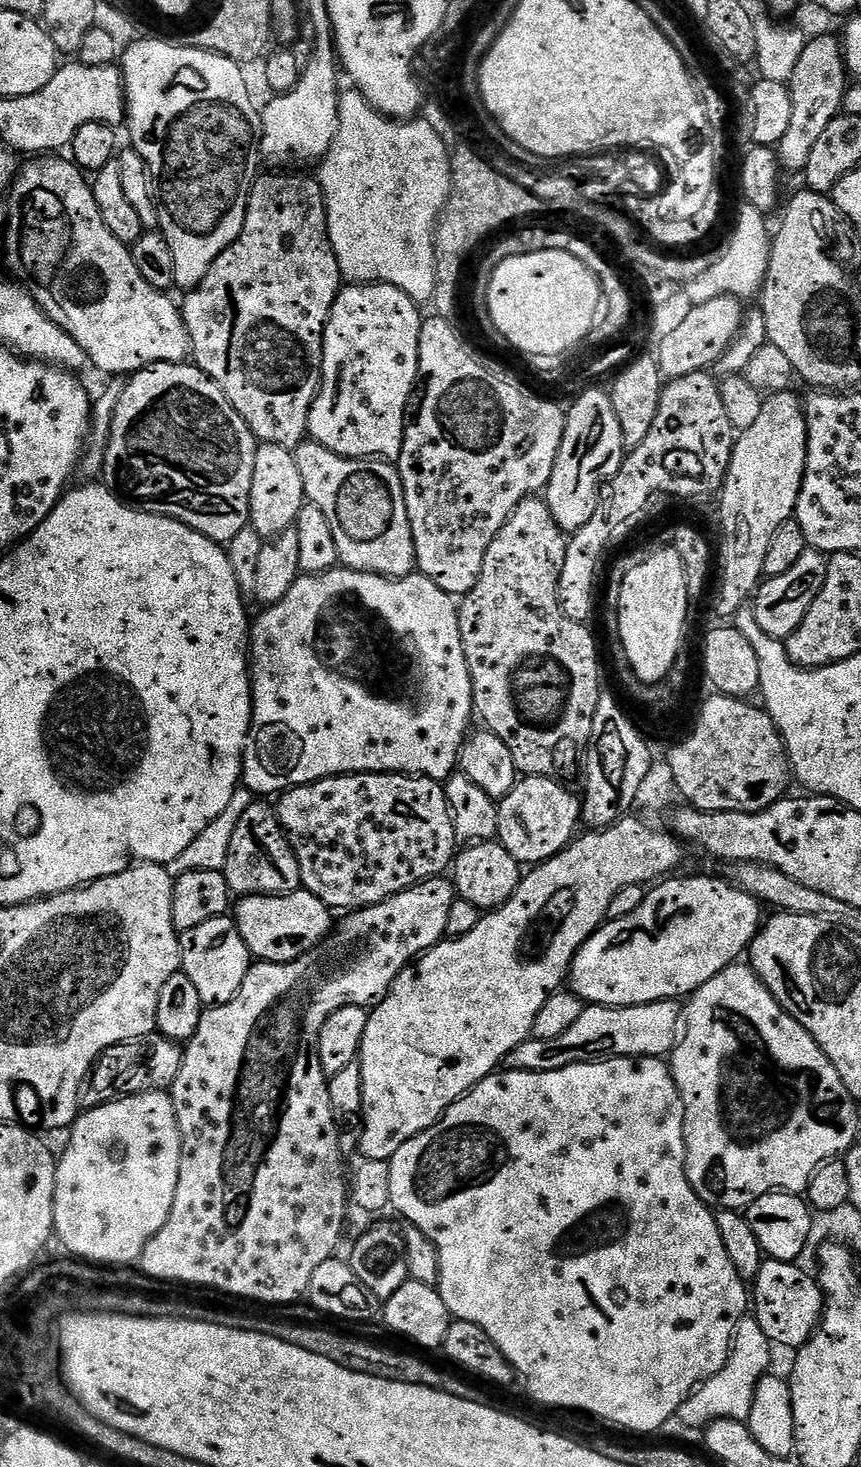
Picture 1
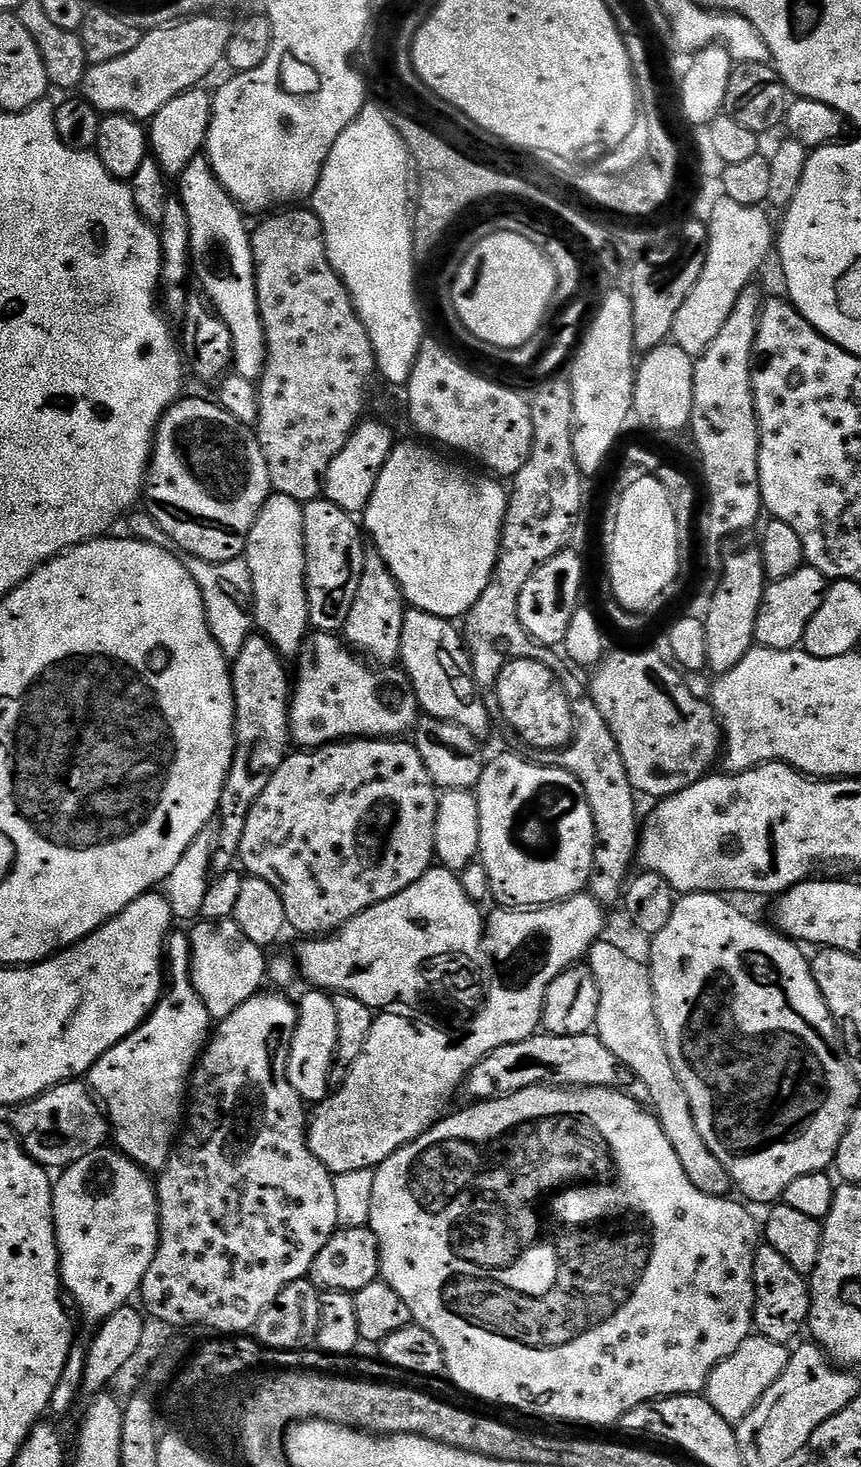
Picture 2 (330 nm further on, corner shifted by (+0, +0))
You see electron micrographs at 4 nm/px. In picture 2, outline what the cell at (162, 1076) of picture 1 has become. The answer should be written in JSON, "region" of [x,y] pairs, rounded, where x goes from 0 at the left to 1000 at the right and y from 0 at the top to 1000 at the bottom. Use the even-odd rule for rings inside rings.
{"region":[[[92,736],[78,736],[75,739],[63,740],[30,753],[17,753],[10,758],[14,759],[7,763],[23,776],[23,781],[57,798],[80,796],[91,792],[91,789],[109,787],[109,784],[122,782],[128,777],[124,760],[101,738]]]}

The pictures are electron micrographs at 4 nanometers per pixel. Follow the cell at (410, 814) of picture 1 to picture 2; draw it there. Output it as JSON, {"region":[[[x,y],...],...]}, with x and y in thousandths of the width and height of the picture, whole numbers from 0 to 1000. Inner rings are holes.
{"region":[[[410,503],[408,504],[391,504],[389,507],[375,507],[366,511],[344,511],[330,516],[328,522],[323,522],[323,525],[318,525],[318,530],[314,530],[314,533],[309,533],[309,539],[304,539],[304,541],[300,541],[300,547],[295,547],[295,549],[290,552],[290,558],[286,558],[286,566],[281,566],[281,574],[276,581],[278,588],[283,588],[282,594],[289,597],[298,597],[309,601],[314,601],[314,604],[318,604],[318,607],[323,607],[323,609],[328,612],[328,620],[332,620],[332,626],[334,626],[333,632],[339,633],[344,635],[350,635],[353,639],[370,639],[382,635],[389,635],[391,633],[396,633],[402,628],[407,628],[418,622],[424,622],[427,619],[433,619],[439,615],[444,615],[448,612],[458,612],[467,607],[472,607],[472,604],[476,604],[481,601],[485,601],[485,599],[490,599],[490,596],[503,591],[504,584],[506,583],[506,577],[504,577],[504,560],[506,560],[506,549],[509,547],[509,538],[502,534],[499,528],[495,525],[495,522],[490,519],[490,517],[485,514],[482,506],[474,506],[465,503]]]}

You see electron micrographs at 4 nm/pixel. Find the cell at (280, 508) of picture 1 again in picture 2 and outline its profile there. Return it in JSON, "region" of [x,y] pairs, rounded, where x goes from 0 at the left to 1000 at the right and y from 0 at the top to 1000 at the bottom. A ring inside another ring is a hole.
{"region":[[[326,335],[311,338],[304,348],[300,348],[300,353],[295,353],[295,359],[288,362],[281,381],[290,386],[293,416],[301,433],[309,434],[326,447],[343,448],[360,431],[353,344],[341,339],[332,339]]]}

